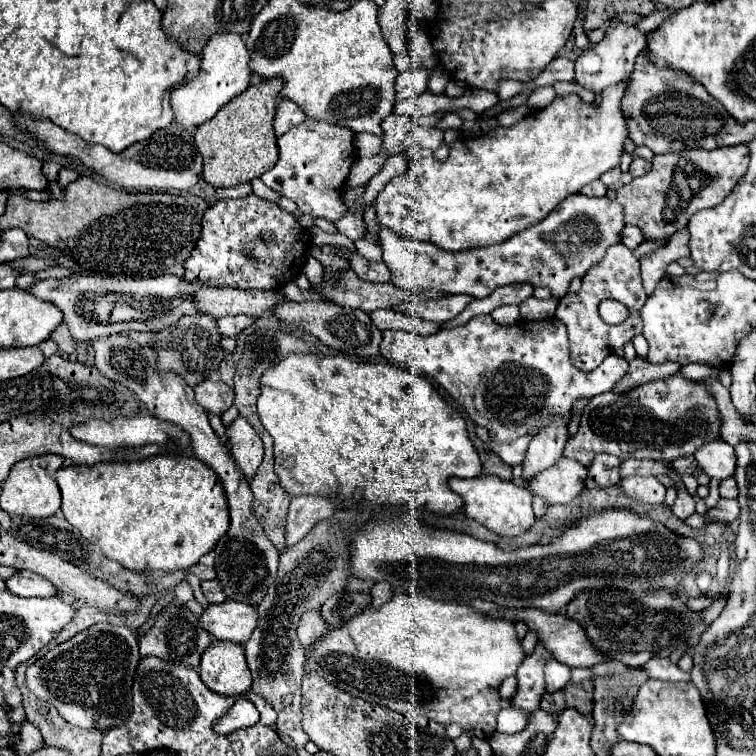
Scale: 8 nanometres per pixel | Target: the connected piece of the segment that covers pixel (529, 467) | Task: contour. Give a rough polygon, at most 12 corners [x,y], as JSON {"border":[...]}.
{"border":[[555,418],[529,444],[523,480],[551,468],[567,442]]}

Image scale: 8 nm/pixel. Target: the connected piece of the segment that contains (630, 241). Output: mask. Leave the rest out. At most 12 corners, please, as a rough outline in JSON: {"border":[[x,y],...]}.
{"border":[[625,226],[621,242],[635,250],[643,240],[643,234],[635,226]]}

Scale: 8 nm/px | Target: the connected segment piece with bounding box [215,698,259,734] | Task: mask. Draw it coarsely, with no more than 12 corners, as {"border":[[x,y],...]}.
{"border":[[237,698],[215,730],[229,734],[259,722],[259,710]]}

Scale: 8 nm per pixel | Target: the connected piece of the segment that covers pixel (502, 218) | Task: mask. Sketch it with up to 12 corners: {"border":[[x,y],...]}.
{"border":[[621,98],[407,150],[377,224],[501,244],[619,166]]}

